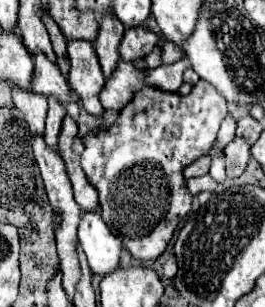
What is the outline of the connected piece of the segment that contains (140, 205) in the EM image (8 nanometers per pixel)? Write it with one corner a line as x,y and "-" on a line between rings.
202,79
186,97
146,87
136,93
132,103
120,111
118,121
110,127
108,133
92,133
84,137
86,149
82,153
82,169
90,185
94,185
98,191
102,219
134,259
152,261
164,253
168,241
174,235
174,229
178,227
180,219
188,215
192,203
192,195
186,189
182,171
210,151
226,115
228,105
224,97

